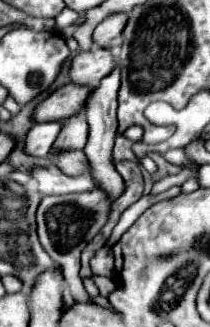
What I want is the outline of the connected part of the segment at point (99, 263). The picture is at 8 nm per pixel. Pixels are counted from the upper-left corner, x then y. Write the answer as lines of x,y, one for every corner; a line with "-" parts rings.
102,248
98,250
92,260
90,260
90,266
92,266
92,274
94,276
108,276
112,278
114,276
114,254
110,248

